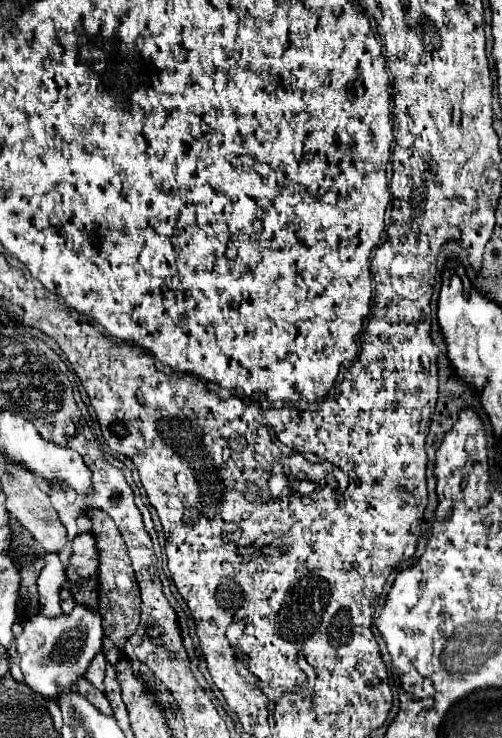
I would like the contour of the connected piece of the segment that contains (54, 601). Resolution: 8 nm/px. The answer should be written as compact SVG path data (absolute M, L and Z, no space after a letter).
M46 554L46 566L42 568L42 572L38 576L42 614L48 614L48 616L62 614L58 594L60 594L62 586L66 584L66 580L68 580L66 570L64 570L58 554Z

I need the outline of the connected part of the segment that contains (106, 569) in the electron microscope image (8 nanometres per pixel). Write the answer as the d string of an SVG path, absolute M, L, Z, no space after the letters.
M90 510L88 516L92 520L92 532L96 534L98 550L100 550L100 568L98 568L100 570L100 574L98 574L100 604L98 604L98 612L102 614L104 636L122 652L122 646L126 644L126 638L130 638L130 634L134 634L134 630L138 630L140 604L142 604L140 588L138 588L136 574L134 574L130 558L128 558L126 544L120 536L118 528L110 520L110 516L104 514L102 510Z

